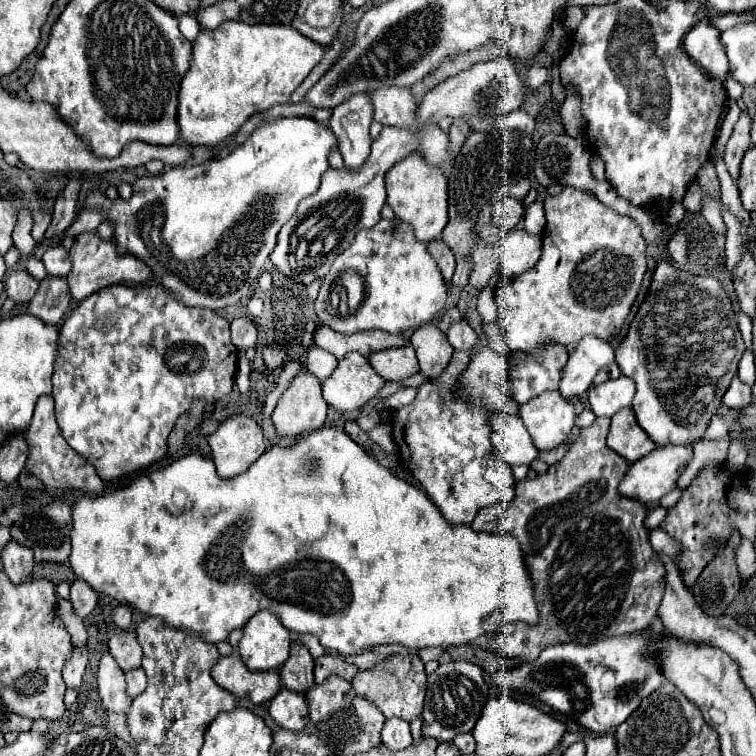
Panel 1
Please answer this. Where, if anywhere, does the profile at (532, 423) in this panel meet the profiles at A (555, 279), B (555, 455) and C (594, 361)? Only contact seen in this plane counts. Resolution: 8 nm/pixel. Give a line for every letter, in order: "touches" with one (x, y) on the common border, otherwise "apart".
A: apart
B: touches (552, 448)
C: touches (563, 395)

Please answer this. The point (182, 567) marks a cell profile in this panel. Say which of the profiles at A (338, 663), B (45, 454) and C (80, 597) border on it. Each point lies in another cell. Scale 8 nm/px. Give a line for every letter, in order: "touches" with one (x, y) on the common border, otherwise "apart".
A: touches (335, 653)
B: touches (94, 494)
C: touches (88, 585)

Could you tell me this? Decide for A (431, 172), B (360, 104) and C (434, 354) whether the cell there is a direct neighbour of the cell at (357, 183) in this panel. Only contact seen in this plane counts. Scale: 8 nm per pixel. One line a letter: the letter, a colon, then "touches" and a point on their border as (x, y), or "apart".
A: touches (389, 169)
B: touches (363, 163)
C: apart

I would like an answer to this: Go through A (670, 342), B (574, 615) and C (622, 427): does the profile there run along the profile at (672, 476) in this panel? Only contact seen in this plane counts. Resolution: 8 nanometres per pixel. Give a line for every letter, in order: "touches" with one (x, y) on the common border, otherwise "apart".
A: touches (675, 444)
B: touches (625, 495)
C: touches (644, 456)

